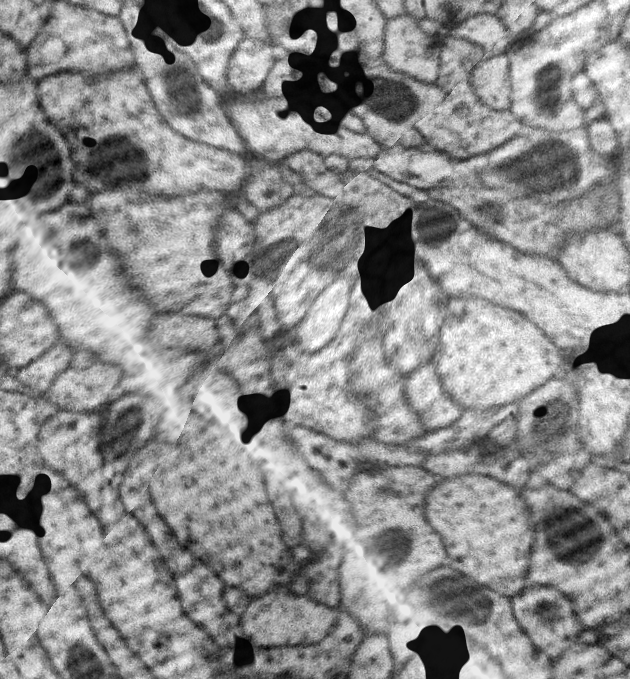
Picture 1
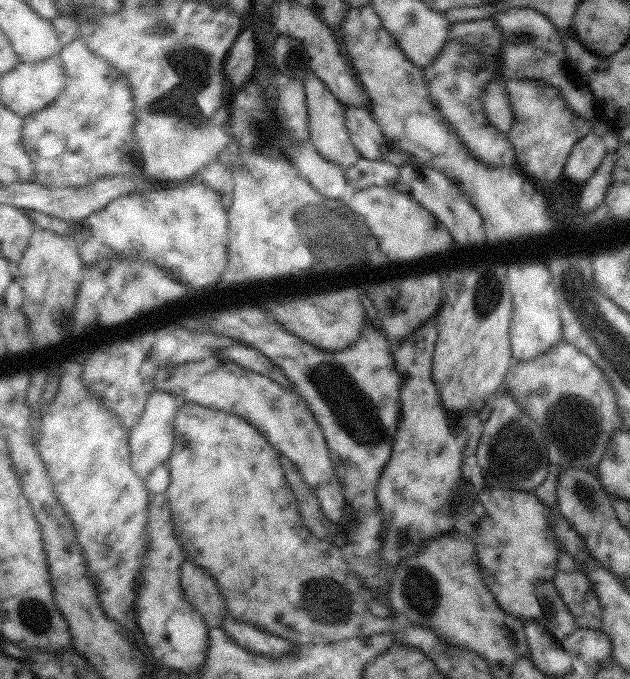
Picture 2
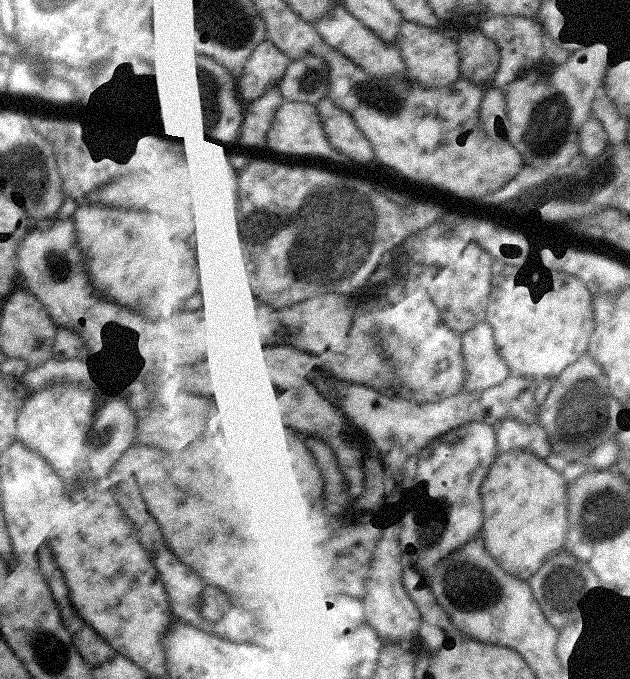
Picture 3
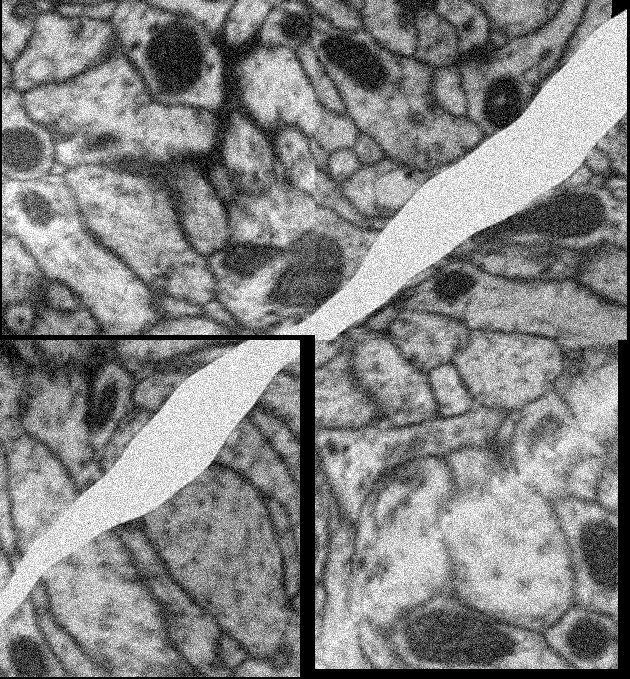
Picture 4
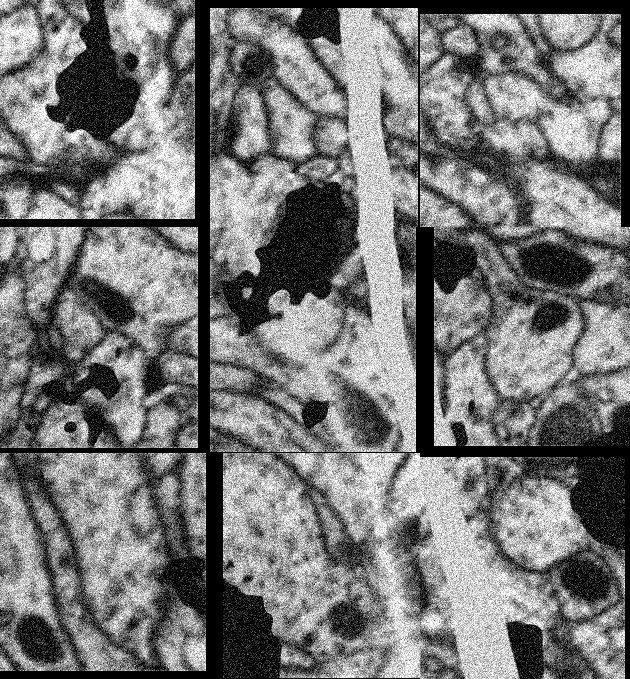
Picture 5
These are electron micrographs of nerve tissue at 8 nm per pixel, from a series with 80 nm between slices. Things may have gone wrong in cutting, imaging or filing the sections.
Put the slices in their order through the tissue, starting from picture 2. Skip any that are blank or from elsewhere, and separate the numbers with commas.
2, 5, 3, 4, 1

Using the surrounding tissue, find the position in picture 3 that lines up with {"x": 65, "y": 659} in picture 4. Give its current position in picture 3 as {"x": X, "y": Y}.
{"x": 89, "y": 656}

